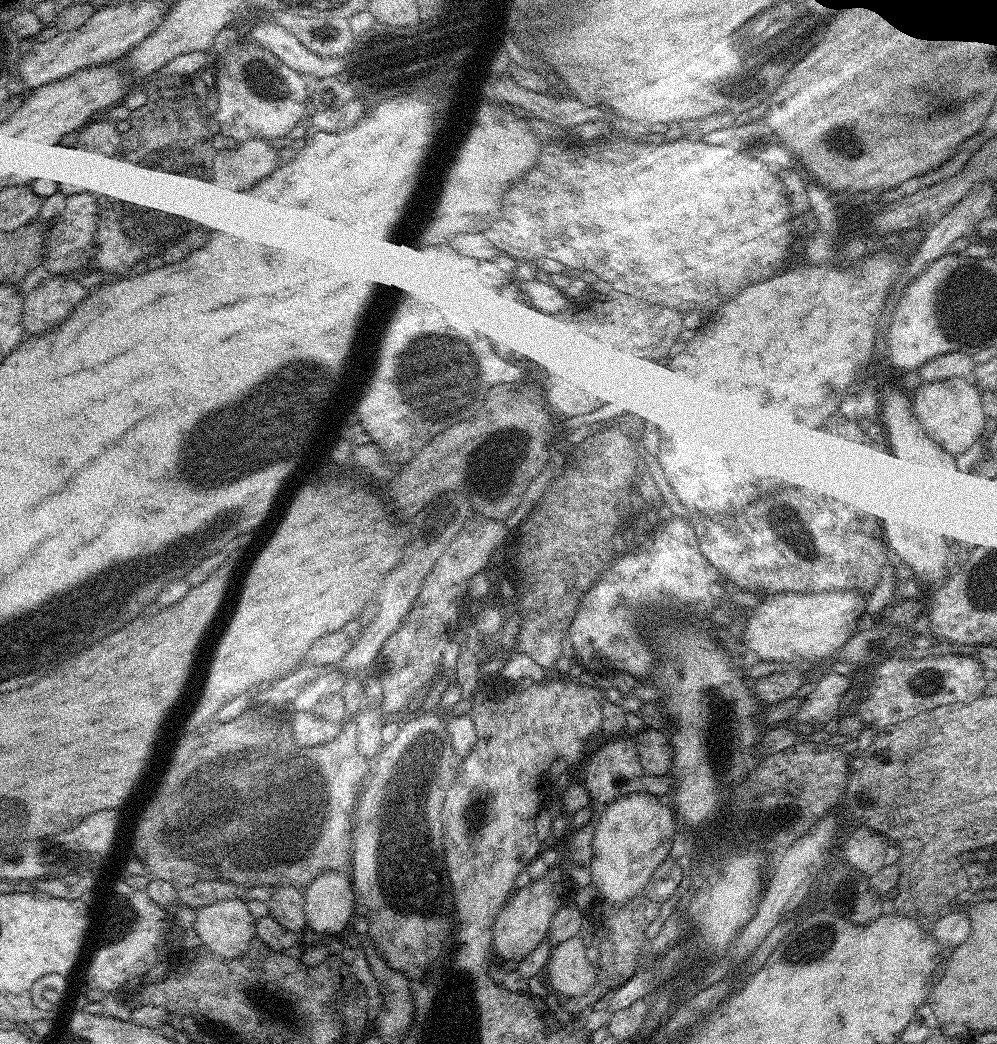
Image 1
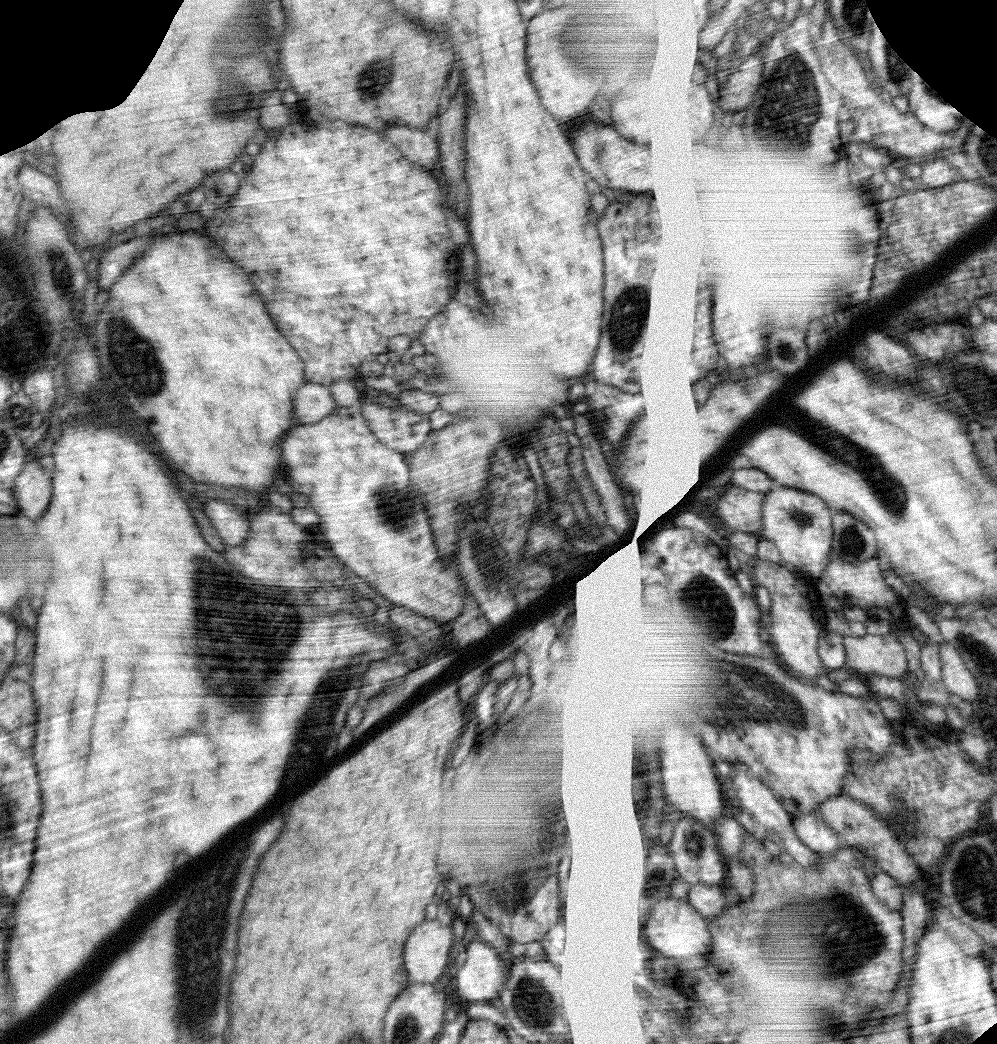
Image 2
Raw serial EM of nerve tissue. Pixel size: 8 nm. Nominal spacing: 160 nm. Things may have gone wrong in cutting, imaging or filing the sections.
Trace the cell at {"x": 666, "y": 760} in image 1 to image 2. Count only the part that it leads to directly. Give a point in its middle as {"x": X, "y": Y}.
{"x": 754, "y": 479}

